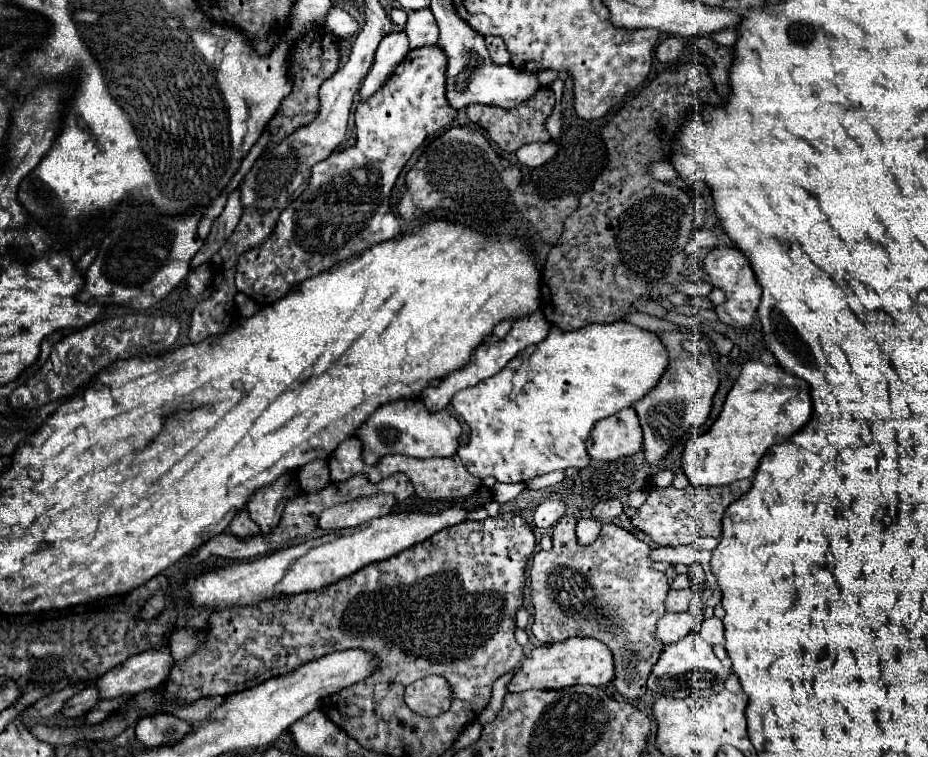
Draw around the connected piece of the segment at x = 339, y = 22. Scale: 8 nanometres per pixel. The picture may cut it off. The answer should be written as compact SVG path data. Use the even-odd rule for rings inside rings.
M333 6L327 14L327 30L341 40L349 40L349 38L357 36L359 24L355 18L351 18L349 12L345 12L339 6Z

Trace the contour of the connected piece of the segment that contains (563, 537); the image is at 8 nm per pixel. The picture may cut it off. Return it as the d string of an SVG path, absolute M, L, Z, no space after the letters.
M563 516L553 532L553 548L549 552L537 552L533 556L531 566L531 596L535 606L535 620L533 620L533 636L543 644L565 642L573 636L591 636L605 642L617 662L615 668L615 688L625 698L637 700L647 692L645 680L651 672L651 666L657 662L659 654L663 652L661 642L655 642L655 624L665 614L665 598L667 598L667 576L663 572L655 572L651 568L651 560L647 554L651 548L635 538L631 532L615 526L603 524L599 538L591 546L579 546L575 538L575 524L573 516Z

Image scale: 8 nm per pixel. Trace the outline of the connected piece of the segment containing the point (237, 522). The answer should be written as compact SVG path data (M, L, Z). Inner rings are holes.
M241 510L241 512L233 518L233 522L229 524L229 530L231 530L235 536L239 536L239 538L249 538L249 536L259 534L259 528L255 526L255 522L251 522L251 520L247 518L247 510Z

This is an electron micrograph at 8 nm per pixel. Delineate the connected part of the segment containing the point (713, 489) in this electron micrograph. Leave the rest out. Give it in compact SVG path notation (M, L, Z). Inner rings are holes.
M737 480L725 486L687 486L685 490L677 490L673 486L653 488L645 500L645 504L635 512L631 524L635 530L645 532L659 546L677 546L683 542L693 542L699 536L721 536L721 522L725 508L729 508L735 500L751 490L751 480ZM713 524L717 524L717 532L713 532Z

